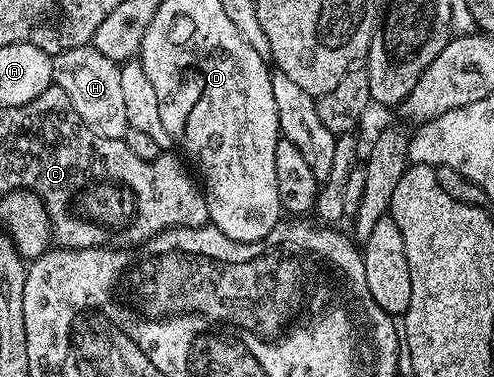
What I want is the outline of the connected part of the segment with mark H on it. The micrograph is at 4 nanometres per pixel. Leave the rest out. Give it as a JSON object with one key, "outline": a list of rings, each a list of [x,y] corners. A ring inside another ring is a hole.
{"outline":[[[91,45],[69,48],[51,60],[51,81],[60,86],[73,104],[77,116],[97,136],[126,139],[129,129],[125,99],[121,93],[120,63],[114,62]]]}

